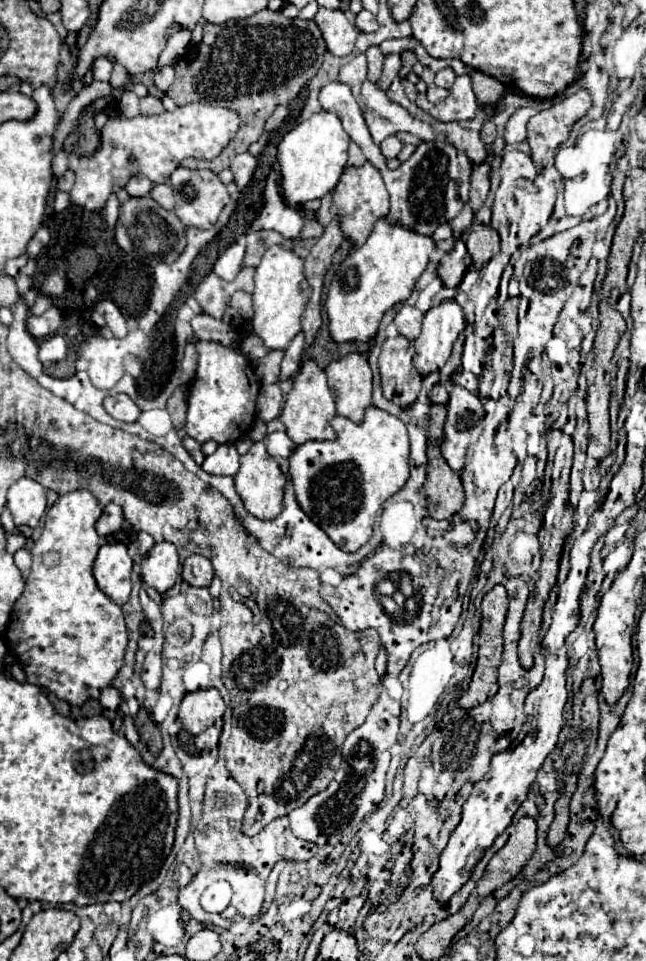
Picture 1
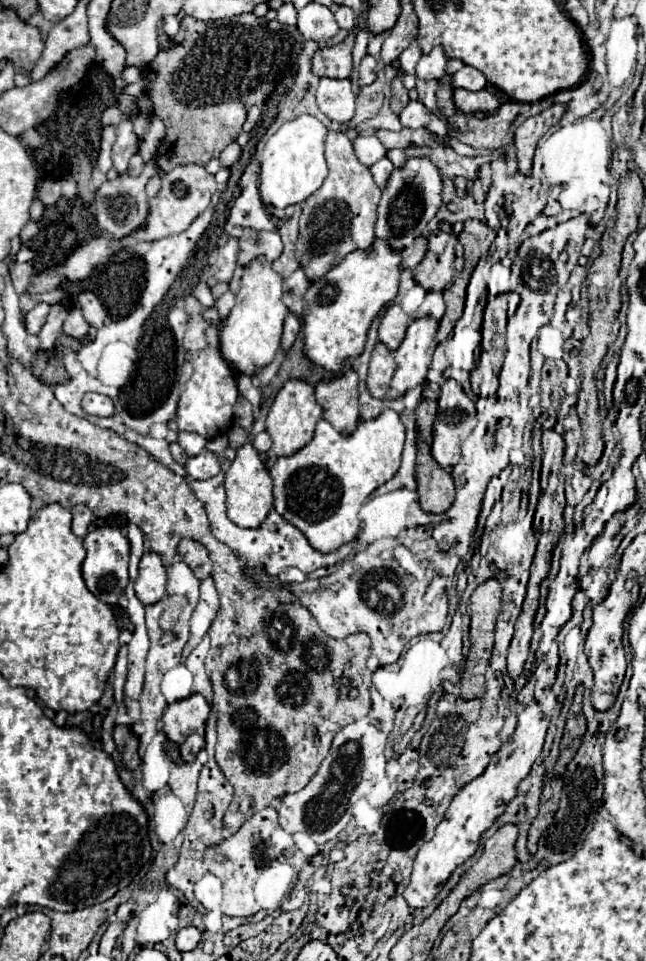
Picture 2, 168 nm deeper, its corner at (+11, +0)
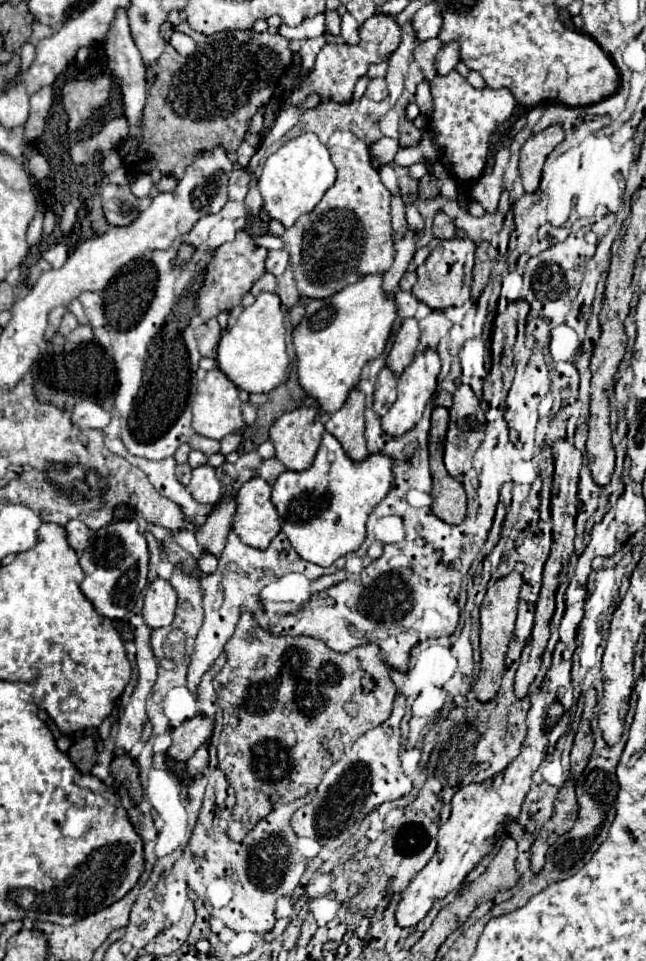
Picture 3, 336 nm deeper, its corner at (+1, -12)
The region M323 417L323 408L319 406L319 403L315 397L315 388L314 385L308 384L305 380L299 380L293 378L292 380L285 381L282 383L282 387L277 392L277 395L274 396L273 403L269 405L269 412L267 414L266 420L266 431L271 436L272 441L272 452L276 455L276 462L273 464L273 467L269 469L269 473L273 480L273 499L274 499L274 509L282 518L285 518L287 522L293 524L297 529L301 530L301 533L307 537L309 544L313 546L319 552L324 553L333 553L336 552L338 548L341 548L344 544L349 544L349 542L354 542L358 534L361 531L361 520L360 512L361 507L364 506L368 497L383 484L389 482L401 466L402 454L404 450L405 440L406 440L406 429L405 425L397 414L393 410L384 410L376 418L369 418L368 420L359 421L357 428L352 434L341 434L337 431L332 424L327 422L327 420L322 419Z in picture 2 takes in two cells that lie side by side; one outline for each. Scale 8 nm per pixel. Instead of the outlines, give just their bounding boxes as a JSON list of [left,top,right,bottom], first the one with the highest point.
[[266,378,323,456],[269,410,406,553]]

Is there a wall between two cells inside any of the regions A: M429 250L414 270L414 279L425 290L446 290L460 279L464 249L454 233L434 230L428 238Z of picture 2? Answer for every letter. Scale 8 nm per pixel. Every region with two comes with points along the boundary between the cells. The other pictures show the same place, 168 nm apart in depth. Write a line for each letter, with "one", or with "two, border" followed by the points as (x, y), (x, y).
A: one

